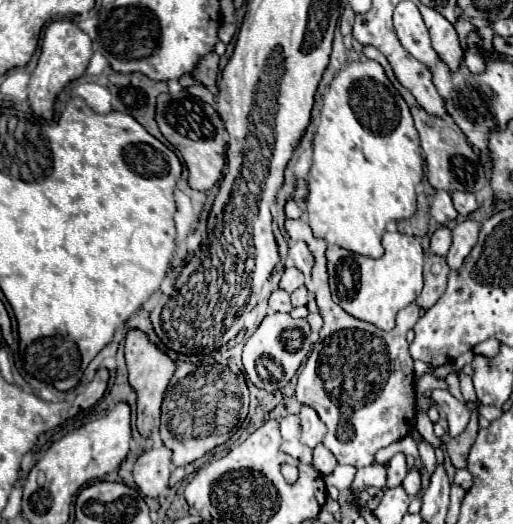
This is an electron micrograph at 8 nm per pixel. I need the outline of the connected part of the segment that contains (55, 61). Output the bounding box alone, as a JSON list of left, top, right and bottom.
[29,20,93,122]

